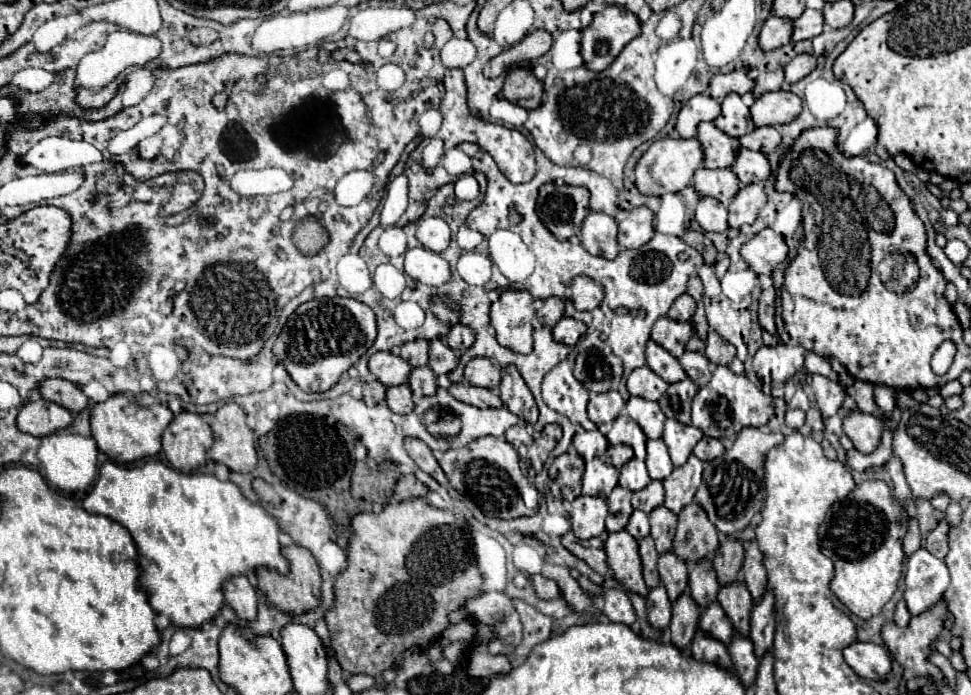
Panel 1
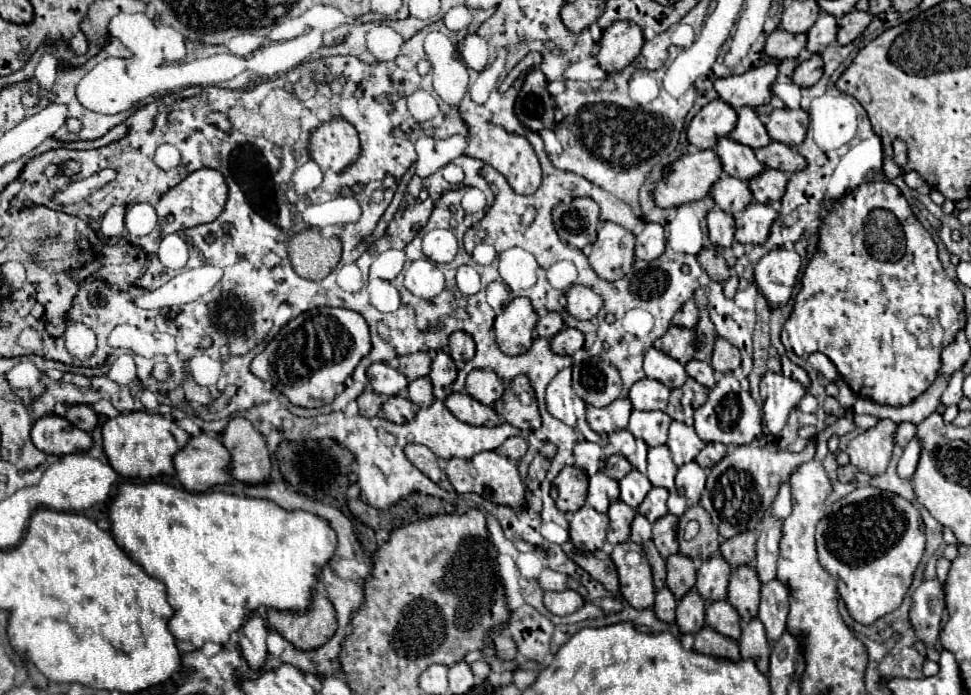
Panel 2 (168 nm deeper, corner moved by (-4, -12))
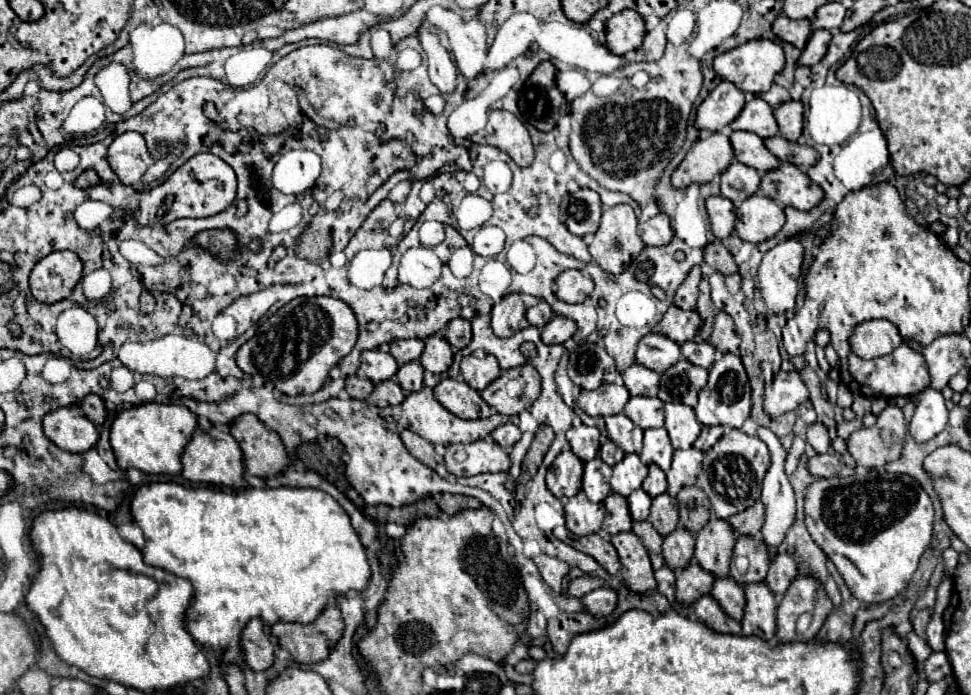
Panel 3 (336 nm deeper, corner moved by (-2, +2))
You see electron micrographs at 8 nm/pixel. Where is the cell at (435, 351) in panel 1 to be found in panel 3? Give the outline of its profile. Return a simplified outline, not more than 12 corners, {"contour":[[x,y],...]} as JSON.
{"contour":[[429,336],[421,364],[443,374],[453,362],[453,352],[443,336]]}

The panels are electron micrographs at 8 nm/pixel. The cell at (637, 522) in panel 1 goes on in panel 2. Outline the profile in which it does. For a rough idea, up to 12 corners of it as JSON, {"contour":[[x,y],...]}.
{"contour":[[637,514],[631,524],[631,542],[651,540],[651,522]]}

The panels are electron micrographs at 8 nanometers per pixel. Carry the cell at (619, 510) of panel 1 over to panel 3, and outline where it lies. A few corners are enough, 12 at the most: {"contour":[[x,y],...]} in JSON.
{"contour":[[609,494],[603,530],[611,536],[631,530],[627,500]]}

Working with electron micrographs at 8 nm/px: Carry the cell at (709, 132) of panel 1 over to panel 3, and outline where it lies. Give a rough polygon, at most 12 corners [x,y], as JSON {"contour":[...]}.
{"contour":[[733,132],[735,158],[761,174],[779,168],[763,138]]}

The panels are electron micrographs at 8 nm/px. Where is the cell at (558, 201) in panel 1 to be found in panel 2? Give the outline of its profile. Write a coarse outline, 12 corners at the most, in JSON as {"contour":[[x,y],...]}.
{"contour":[[591,198],[559,202],[553,224],[563,242],[595,242],[599,206]]}

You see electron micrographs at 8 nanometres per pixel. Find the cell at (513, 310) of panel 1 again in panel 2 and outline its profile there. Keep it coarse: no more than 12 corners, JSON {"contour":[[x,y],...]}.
{"contour":[[513,298],[495,318],[501,352],[529,350],[539,316]]}

